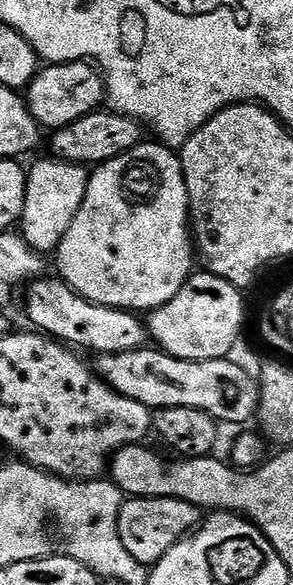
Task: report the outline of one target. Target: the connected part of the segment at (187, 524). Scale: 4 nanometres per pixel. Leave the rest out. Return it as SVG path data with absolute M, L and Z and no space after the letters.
M128 497L120 504L120 516L118 517L118 533L120 534L119 546L124 546L123 554L145 565L157 563L171 547L189 534L201 522L201 512L192 503L181 499L137 499Z

